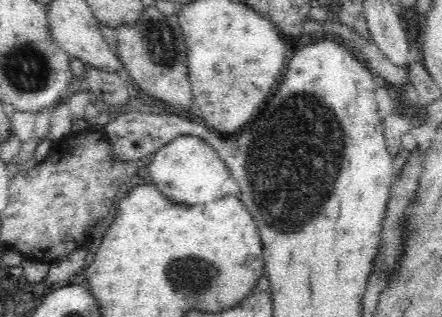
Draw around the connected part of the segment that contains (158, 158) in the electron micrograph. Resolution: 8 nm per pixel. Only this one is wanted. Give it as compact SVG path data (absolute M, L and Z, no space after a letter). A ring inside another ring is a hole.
M180 135L155 150L148 165L154 186L178 204L206 204L210 200L222 198L222 184L230 176L228 167L220 160L214 147L206 144L198 136Z

